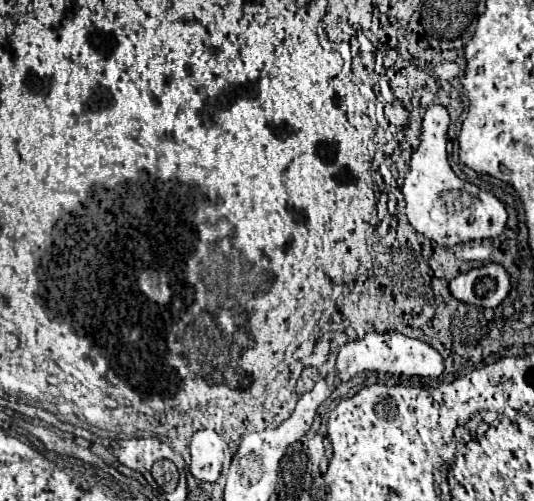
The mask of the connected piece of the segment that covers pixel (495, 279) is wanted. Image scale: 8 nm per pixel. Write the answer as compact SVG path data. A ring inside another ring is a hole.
M487 263L457 275L449 289L451 295L463 303L495 309L511 291L511 277L503 265Z

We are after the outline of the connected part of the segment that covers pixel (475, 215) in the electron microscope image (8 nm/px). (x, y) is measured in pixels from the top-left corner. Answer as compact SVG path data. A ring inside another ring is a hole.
M431 105L423 117L421 145L411 155L411 169L403 181L403 195L407 203L409 223L427 239L443 247L473 239L495 239L507 225L507 207L493 193L457 177L447 161L447 127L449 113L443 105Z

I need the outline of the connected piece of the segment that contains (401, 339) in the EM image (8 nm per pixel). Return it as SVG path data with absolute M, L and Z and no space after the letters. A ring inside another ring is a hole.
M369 331L363 339L351 341L339 349L337 355L337 377L347 381L361 371L383 371L391 375L421 375L421 377L439 377L443 373L443 357L427 343L419 339L405 337L397 331L377 333Z

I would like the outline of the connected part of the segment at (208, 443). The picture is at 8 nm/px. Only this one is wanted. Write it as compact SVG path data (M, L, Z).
M201 429L193 435L189 449L191 449L191 473L199 481L217 481L221 475L221 469L215 469L215 465L223 465L223 447L225 441L213 431L213 429Z

